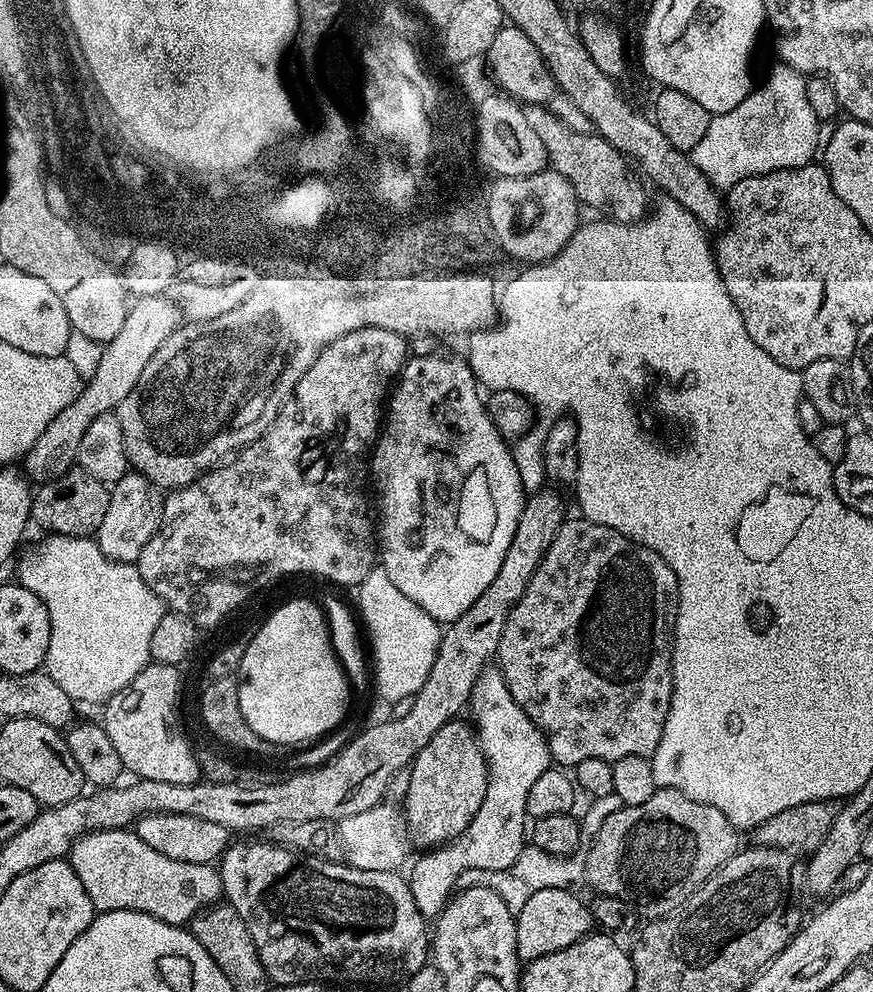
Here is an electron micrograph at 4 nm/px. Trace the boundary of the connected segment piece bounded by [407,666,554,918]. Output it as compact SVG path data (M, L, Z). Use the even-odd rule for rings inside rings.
M499 667L485 668L474 682L470 712L471 708L470 720L488 764L486 798L482 798L482 806L478 806L474 822L466 826L464 833L457 840L450 840L435 850L425 851L421 855L424 857L413 866L412 876L407 877L414 902L425 918L440 915L462 873L471 868L497 872L518 862L518 854L522 854L526 846L524 820L529 819L526 798L530 796L530 786L534 786L534 782L538 782L544 771L554 764L548 749L548 737L540 731L537 724L530 722L526 710L514 702Z

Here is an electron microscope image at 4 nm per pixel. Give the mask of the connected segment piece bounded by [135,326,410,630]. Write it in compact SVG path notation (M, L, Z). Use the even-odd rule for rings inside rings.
M381 326L378 328L363 328L362 330L354 330L350 334L346 334L342 338L331 341L327 348L324 348L317 356L316 361L310 366L310 370L306 370L306 374L302 374L302 378L298 382L296 389L292 391L290 399L285 403L281 412L276 416L276 421L263 432L263 434L249 444L247 448L243 449L235 458L229 459L227 462L220 465L218 468L212 469L210 472L205 472L204 475L199 476L192 484L187 484L185 488L178 488L169 491L164 497L164 513L160 519L160 528L150 538L150 542L146 542L146 546L142 550L142 554L136 559L136 569L142 574L142 578L146 582L146 586L150 586L150 590L154 590L154 594L158 594L158 598L164 601L165 605L171 611L182 614L186 618L190 618L196 623L197 629L204 630L204 628L212 628L219 622L223 616L228 616L232 612L232 608L236 607L238 602L248 600L255 594L259 588L267 586L271 580L276 580L279 576L292 576L295 572L309 572L312 576L325 576L328 580L333 580L336 584L352 584L358 586L360 583L372 573L374 565L378 560L378 544L374 539L374 528L372 532L372 520L368 516L364 516L368 512L368 500L364 497L364 487L369 487L370 484L370 453L373 451L374 445L378 439L378 433L382 428L382 405L385 403L386 397L390 392L390 385L399 377L400 369L403 367L405 361L409 359L410 351L408 352L408 344L395 332L392 328Z

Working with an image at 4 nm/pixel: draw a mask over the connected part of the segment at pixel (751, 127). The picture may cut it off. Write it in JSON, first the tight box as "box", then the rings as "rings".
{"box":[690,95,821,190],"rings":[[[803,95],[796,100],[749,98],[738,102],[734,110],[715,113],[710,126],[706,126],[702,142],[692,148],[690,155],[694,166],[702,170],[714,187],[727,190],[742,182],[742,178],[813,163],[812,155],[815,152],[817,155],[821,143],[820,128],[821,121],[816,119],[814,109]]]}

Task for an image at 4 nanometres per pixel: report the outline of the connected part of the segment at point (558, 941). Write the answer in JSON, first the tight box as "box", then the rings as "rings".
{"box":[515,888,593,961],"rings":[[[566,888],[538,890],[538,894],[530,897],[526,906],[515,913],[516,955],[521,961],[542,958],[542,954],[554,954],[554,950],[568,948],[593,931],[592,909],[585,901],[583,904],[574,893]]]}

